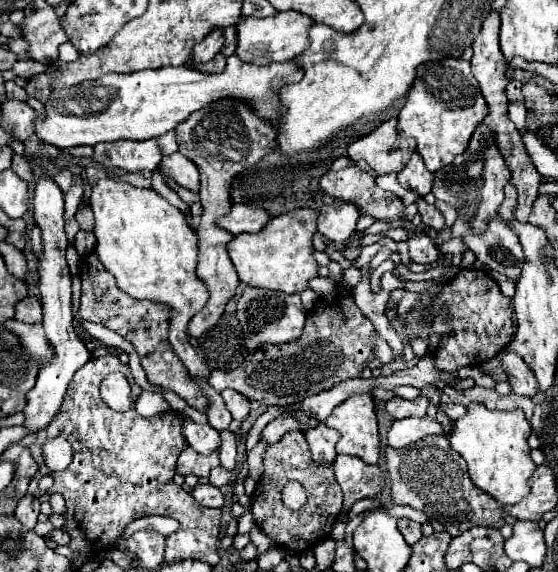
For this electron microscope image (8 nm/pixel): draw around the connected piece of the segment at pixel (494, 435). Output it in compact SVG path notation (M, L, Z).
M471 402L467 406L467 414L455 422L455 428L449 436L451 448L465 458L469 468L469 478L477 488L497 498L501 504L519 502L529 494L527 480L535 470L535 462L529 456L527 438L531 434L531 426L523 414L523 410L489 410L479 402Z

